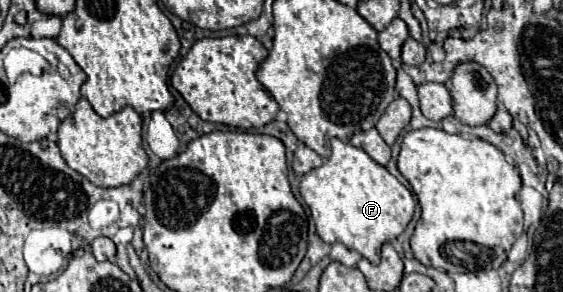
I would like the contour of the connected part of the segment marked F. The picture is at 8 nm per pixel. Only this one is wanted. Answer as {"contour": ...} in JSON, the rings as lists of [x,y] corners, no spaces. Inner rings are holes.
{"contour":[[[333,139],[331,155],[323,165],[301,177],[299,191],[311,209],[319,237],[325,243],[343,243],[371,263],[379,263],[381,245],[399,237],[415,211],[415,199],[405,185],[363,149],[339,139]]]}

